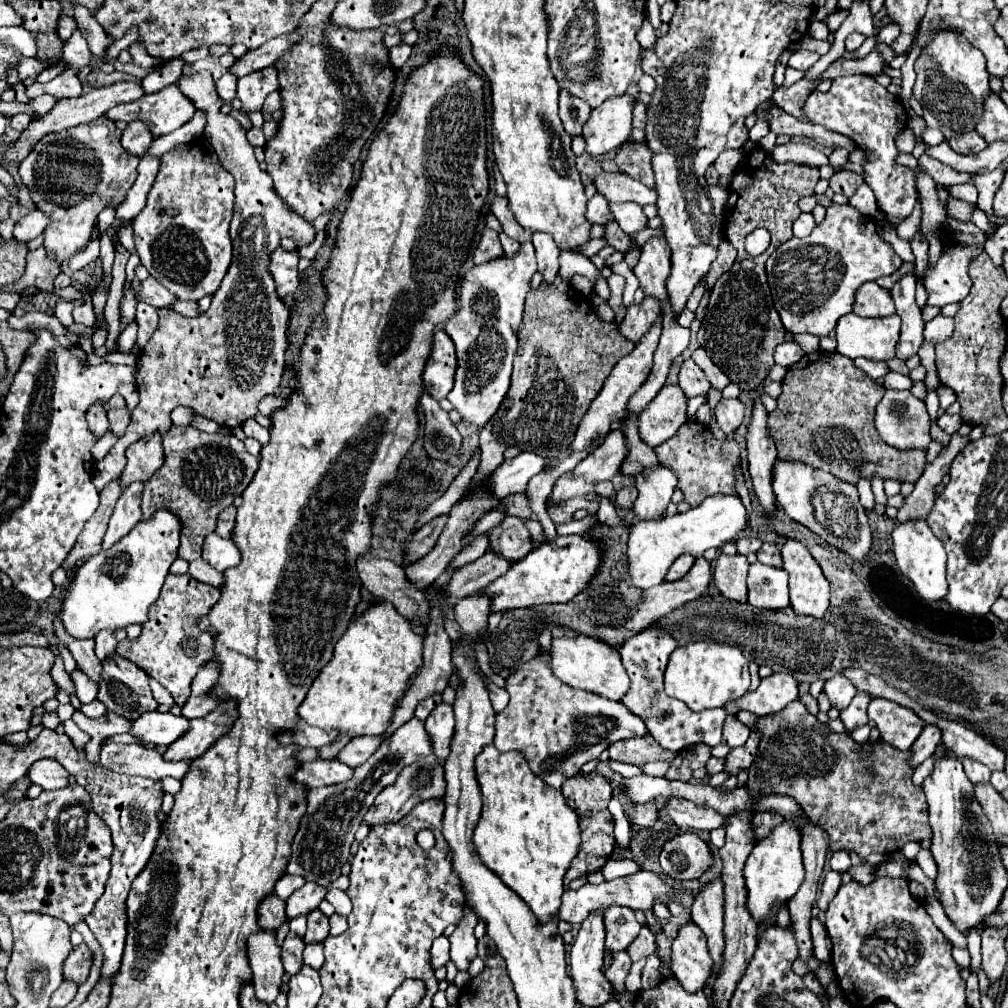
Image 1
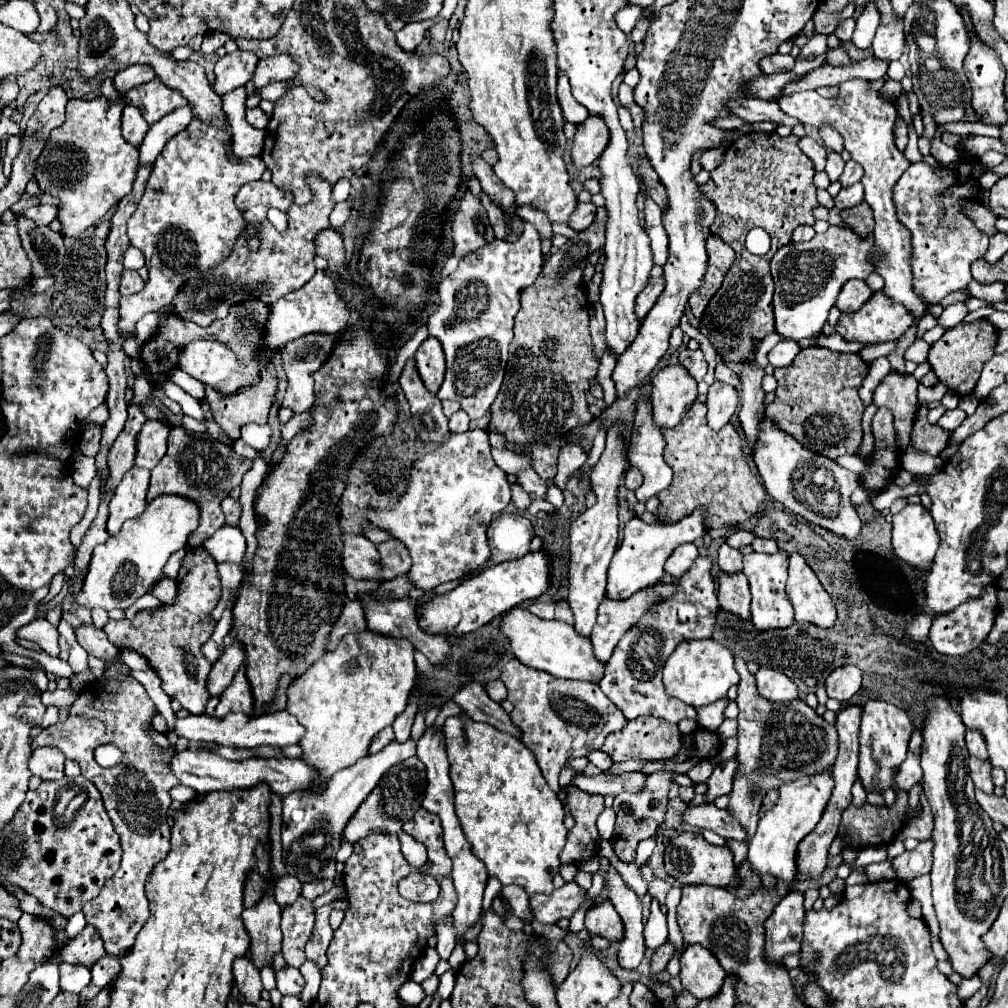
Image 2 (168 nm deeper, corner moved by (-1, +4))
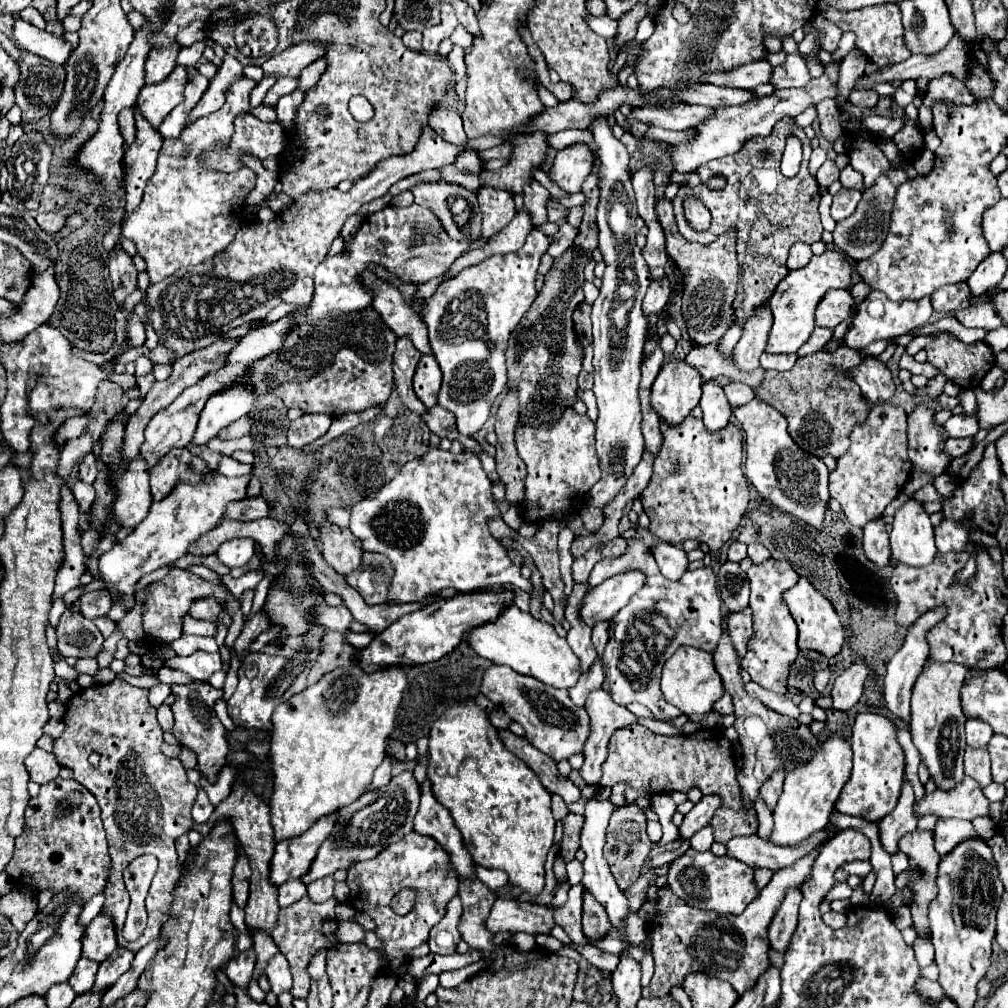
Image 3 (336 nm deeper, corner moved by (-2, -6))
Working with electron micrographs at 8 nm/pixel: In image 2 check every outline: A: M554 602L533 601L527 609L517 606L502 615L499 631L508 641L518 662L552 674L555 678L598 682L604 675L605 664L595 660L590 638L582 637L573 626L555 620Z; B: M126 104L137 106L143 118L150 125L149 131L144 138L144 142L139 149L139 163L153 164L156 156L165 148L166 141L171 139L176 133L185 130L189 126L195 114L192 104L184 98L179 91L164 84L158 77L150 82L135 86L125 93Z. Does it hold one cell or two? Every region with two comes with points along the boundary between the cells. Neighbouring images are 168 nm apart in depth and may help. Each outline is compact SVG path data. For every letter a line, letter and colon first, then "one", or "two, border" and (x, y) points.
A: two, border (527, 609), (542, 618), (553, 619)
B: two, border (187, 103), (165, 113), (150, 125)

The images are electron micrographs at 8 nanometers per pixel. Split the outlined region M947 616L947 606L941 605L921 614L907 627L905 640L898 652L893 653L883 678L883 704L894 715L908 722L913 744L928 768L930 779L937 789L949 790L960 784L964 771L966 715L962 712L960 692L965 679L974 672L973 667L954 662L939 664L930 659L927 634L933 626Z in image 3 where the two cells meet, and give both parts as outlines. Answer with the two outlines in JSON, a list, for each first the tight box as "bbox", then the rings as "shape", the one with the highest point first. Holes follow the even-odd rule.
[{"bbox":[881,605,947,722],"shape":[[[941,605],[921,614],[913,624],[907,627],[905,640],[898,652],[893,653],[890,663],[887,665],[887,673],[883,678],[881,689],[883,691],[883,704],[894,715],[908,722],[911,720],[911,695],[916,679],[922,673],[924,665],[930,659],[930,645],[928,645],[927,634],[933,626],[941,622],[947,616],[947,606]]]},{"bbox":[910,660,974,790],"shape":[[[928,660],[916,679],[911,695],[910,734],[913,744],[920,752],[922,762],[928,768],[930,779],[937,789],[949,790],[960,784],[964,771],[966,715],[962,712],[960,692],[965,679],[974,672],[973,667],[954,662],[939,664]]]}]

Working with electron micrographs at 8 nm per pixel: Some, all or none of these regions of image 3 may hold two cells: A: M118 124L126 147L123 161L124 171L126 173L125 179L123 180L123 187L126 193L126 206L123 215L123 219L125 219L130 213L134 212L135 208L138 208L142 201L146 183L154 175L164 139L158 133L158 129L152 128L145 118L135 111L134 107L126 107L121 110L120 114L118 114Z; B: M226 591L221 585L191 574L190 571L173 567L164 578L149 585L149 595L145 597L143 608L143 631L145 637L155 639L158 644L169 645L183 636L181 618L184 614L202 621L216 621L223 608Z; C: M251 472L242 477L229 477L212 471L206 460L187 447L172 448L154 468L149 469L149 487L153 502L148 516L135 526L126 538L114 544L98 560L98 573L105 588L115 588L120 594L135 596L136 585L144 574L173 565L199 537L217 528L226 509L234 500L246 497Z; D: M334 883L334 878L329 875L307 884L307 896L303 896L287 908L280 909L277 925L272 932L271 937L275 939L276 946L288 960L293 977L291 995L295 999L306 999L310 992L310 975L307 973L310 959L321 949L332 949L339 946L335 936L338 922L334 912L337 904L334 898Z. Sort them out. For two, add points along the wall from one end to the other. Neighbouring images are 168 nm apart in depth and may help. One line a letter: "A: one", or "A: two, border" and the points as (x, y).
A: two, border (135, 111), (134, 141), (126, 148)
B: two, border (222, 603), (212, 595), (197, 597), (190, 603), (189, 612)
C: two, border (213, 471), (208, 480), (194, 484), (184, 481), (179, 482), (161, 500), (153, 501)
D: two, border (307, 894), (312, 900), (317, 902), (333, 897)

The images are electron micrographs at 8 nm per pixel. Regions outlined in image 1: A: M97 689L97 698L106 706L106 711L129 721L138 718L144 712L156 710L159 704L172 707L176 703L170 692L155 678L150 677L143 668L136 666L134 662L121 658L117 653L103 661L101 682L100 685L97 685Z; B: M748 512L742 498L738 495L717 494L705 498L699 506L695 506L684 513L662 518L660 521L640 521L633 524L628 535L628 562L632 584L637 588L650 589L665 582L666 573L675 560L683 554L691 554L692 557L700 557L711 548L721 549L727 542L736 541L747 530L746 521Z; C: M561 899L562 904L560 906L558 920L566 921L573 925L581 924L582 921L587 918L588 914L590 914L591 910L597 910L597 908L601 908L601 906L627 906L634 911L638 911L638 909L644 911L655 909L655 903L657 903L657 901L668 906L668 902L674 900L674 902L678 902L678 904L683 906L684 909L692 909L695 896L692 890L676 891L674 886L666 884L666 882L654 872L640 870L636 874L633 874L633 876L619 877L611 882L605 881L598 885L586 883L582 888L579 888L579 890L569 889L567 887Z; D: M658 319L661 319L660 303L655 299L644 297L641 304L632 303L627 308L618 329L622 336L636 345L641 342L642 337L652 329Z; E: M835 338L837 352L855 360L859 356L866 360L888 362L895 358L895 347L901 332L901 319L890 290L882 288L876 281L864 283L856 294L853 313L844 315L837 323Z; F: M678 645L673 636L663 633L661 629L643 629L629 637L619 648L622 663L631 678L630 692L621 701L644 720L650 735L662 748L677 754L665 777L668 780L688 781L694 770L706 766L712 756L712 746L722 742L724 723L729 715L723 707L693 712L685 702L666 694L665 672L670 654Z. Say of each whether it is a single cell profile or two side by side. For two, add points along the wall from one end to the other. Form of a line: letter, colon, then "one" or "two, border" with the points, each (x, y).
A: two, border (150, 677), (149, 688), (151, 695), (158, 704)
B: one
C: one
D: one
E: two, border (853, 313), (855, 312), (866, 317), (883, 317), (896, 314)
F: two, border (711, 746), (703, 742), (695, 743), (677, 754)

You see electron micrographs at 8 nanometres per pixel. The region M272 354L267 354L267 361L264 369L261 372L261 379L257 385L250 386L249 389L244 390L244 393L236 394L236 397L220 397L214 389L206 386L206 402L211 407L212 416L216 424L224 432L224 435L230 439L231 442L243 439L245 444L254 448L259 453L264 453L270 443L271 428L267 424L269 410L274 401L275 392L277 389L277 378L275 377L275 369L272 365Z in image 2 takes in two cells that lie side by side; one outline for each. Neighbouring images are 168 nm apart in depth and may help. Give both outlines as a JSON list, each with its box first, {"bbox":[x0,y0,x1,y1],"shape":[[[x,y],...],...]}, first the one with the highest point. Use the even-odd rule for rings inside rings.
[{"bbox":[206,354,277,442],"shape":[[[267,354],[267,361],[264,369],[261,372],[261,379],[257,385],[250,386],[249,389],[244,390],[244,393],[236,394],[236,397],[220,397],[214,389],[206,386],[206,402],[211,407],[212,416],[216,424],[224,432],[224,435],[230,439],[231,442],[240,439],[240,428],[245,424],[255,423],[257,425],[267,424],[269,410],[274,401],[275,392],[277,389],[277,378],[275,377],[275,369],[272,365],[272,354]]]},{"bbox":[240,423,272,453],"shape":[[[249,423],[240,428],[240,438],[257,452],[264,453],[264,450],[269,446],[270,437],[272,436],[271,432],[268,424],[257,425]]]}]

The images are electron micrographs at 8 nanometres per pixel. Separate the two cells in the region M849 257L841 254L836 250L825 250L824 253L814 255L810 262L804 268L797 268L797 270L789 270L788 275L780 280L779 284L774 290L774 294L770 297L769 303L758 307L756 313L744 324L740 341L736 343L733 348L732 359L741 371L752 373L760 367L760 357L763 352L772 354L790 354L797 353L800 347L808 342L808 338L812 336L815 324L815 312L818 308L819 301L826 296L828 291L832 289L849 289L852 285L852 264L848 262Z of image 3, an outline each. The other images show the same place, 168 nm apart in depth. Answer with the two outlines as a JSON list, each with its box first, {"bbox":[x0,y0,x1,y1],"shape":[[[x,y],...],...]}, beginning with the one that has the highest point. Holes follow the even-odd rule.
[{"bbox":[766,250,852,354],"shape":[[[825,250],[814,255],[804,268],[789,270],[788,275],[780,280],[770,297],[769,306],[773,315],[773,323],[769,332],[766,351],[772,354],[797,353],[800,347],[812,336],[815,324],[815,312],[819,301],[832,289],[849,289],[852,285],[852,264],[849,257],[836,250]]]},{"bbox":[732,303,773,373],"shape":[[[769,303],[758,307],[744,324],[740,341],[733,348],[732,359],[741,371],[752,373],[760,367],[760,357],[766,351],[773,315]]]}]

